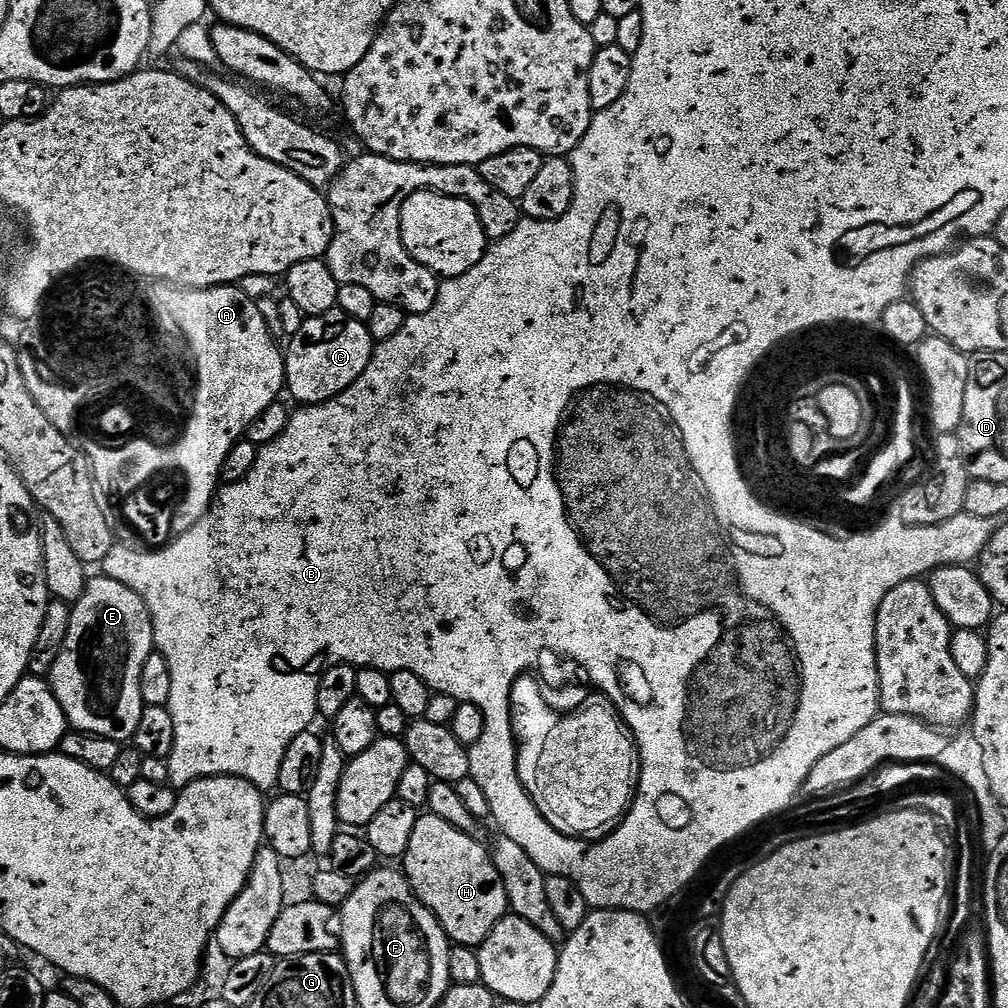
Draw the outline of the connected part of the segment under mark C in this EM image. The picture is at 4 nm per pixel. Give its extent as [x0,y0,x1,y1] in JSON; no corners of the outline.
[284,310,374,406]

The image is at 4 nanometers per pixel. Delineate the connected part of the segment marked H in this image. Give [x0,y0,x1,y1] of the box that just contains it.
[402,814,509,946]

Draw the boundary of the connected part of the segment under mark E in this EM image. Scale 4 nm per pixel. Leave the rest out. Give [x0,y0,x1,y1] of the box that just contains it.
[52,574,154,742]

